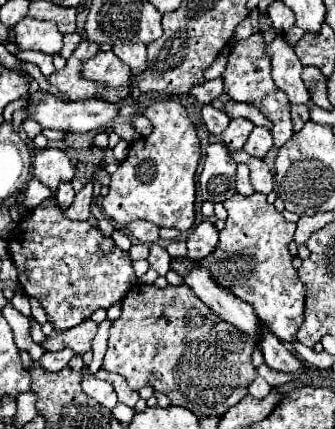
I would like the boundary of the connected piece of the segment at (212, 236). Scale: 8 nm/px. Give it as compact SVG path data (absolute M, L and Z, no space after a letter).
M209 220L201 222L187 236L187 258L191 258L191 260L205 258L205 254L211 254L215 250L217 240L219 240L219 232L217 232L215 224Z

